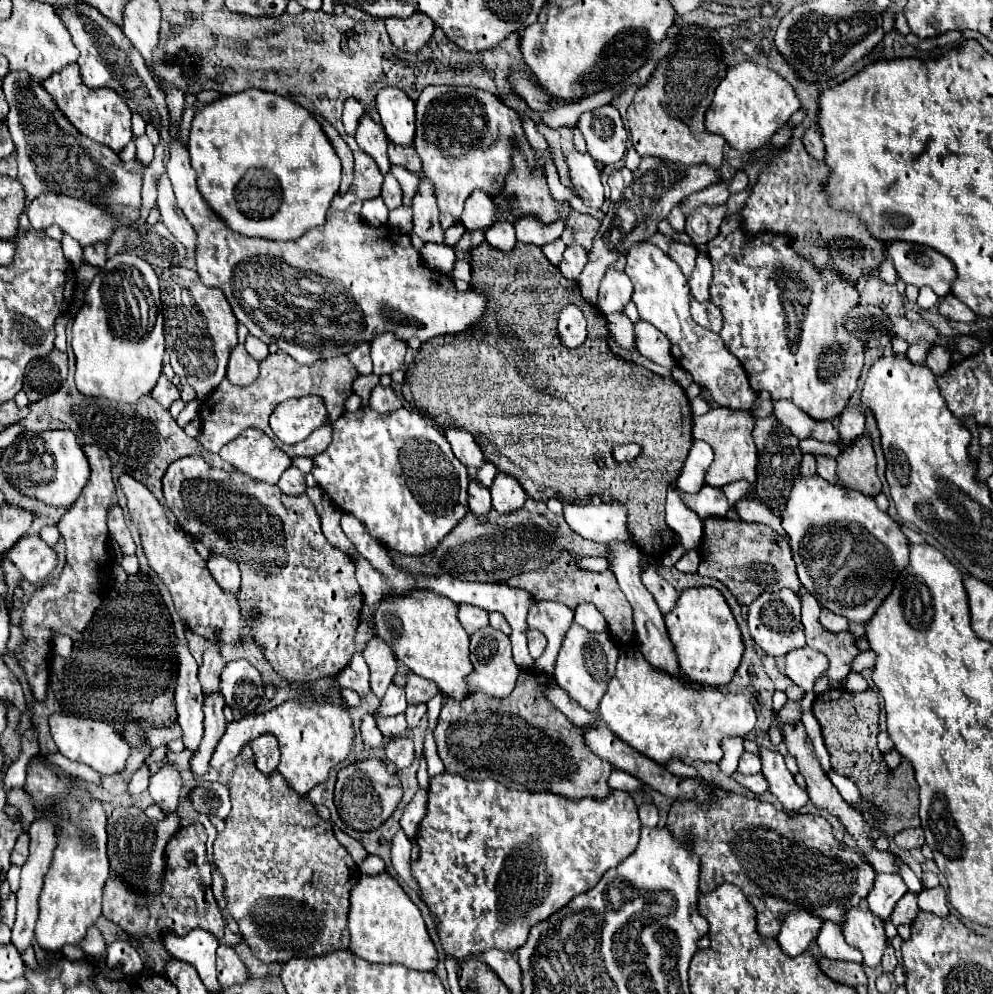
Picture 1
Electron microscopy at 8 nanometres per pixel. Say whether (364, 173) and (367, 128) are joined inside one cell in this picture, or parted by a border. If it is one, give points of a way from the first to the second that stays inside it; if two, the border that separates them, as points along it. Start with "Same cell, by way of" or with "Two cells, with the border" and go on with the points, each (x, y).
Two cells, with the border (360, 149), (363, 152), (366, 152), (369, 156), (371, 156), (373, 160), (375, 160), (377, 166), (379, 167), (379, 170), (384, 175)

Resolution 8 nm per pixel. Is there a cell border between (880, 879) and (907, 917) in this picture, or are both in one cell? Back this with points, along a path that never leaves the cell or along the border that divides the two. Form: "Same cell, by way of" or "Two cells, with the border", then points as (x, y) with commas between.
Two cells, with the border (890, 919), (891, 914), (893, 913), (895, 906), (897, 905), (897, 902), (908, 892)

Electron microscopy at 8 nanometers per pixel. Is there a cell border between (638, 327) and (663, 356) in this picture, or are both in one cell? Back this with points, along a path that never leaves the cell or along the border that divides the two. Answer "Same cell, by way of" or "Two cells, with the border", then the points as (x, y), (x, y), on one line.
Same cell, by way of (651, 341)

